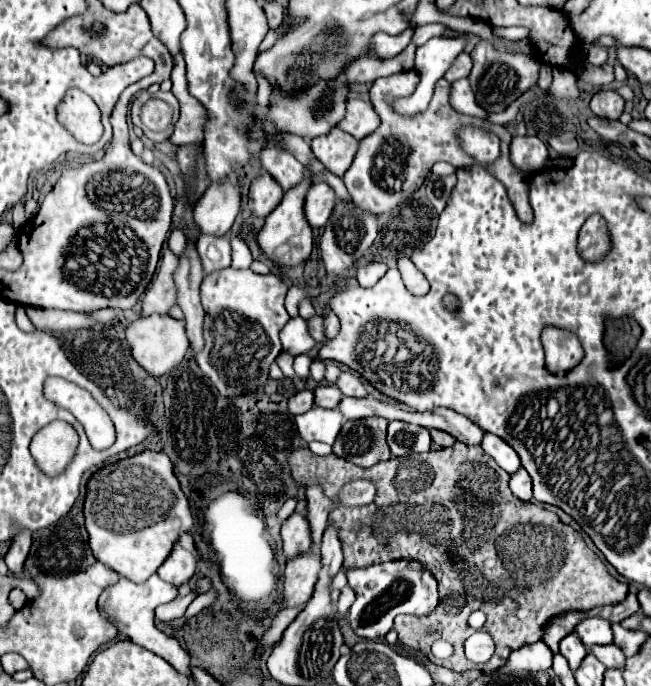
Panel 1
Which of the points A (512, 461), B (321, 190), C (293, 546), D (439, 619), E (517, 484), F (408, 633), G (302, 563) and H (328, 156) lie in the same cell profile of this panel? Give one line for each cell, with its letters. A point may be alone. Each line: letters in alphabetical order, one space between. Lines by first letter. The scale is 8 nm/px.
A
B
C
D F
E
G
H

